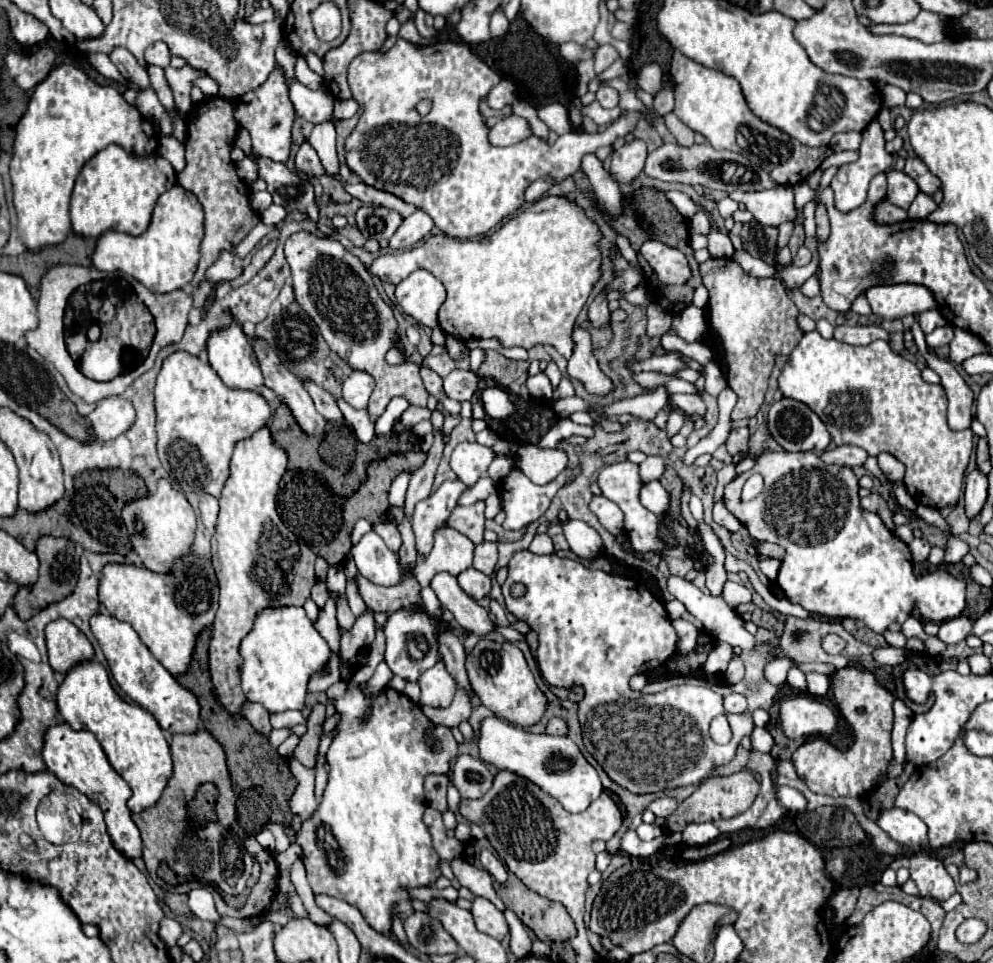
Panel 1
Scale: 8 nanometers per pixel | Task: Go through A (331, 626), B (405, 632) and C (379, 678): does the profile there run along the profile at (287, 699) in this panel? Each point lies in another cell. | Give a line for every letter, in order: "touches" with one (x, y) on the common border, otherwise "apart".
A: touches (321, 636)
B: apart
C: apart

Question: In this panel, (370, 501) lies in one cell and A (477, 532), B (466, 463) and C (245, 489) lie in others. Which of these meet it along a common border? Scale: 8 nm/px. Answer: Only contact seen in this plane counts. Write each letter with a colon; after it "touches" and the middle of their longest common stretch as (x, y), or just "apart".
A: apart
B: apart
C: touches (285, 523)

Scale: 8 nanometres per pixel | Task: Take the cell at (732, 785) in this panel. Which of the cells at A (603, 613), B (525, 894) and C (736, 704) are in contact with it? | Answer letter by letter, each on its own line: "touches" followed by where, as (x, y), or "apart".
A: touches (703, 779)
B: apart
C: apart

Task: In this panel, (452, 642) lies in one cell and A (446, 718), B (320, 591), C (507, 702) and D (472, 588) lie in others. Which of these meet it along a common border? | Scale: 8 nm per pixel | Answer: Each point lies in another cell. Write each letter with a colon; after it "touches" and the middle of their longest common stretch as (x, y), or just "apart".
A: touches (466, 693)
B: apart
C: touches (469, 681)
D: apart

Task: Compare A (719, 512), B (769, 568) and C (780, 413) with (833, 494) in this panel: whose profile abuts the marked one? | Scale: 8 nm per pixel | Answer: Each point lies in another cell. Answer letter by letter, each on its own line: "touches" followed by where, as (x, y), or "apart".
A: touches (731, 513)
B: touches (777, 575)
C: touches (802, 451)

